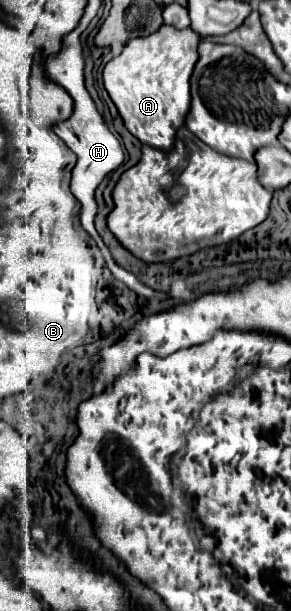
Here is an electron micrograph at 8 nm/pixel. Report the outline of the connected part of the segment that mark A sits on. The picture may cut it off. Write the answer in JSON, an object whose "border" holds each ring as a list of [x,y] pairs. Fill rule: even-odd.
{"border":[[[162,25],[160,31],[140,37],[140,39],[130,39],[124,47],[124,51],[114,57],[106,67],[104,67],[104,87],[114,101],[126,129],[140,139],[144,145],[150,145],[154,149],[170,151],[174,145],[174,135],[176,131],[184,125],[184,119],[190,111],[190,75],[194,69],[194,63],[198,61],[196,47],[200,43],[200,35],[194,33],[192,29],[174,29],[170,25]]]}

